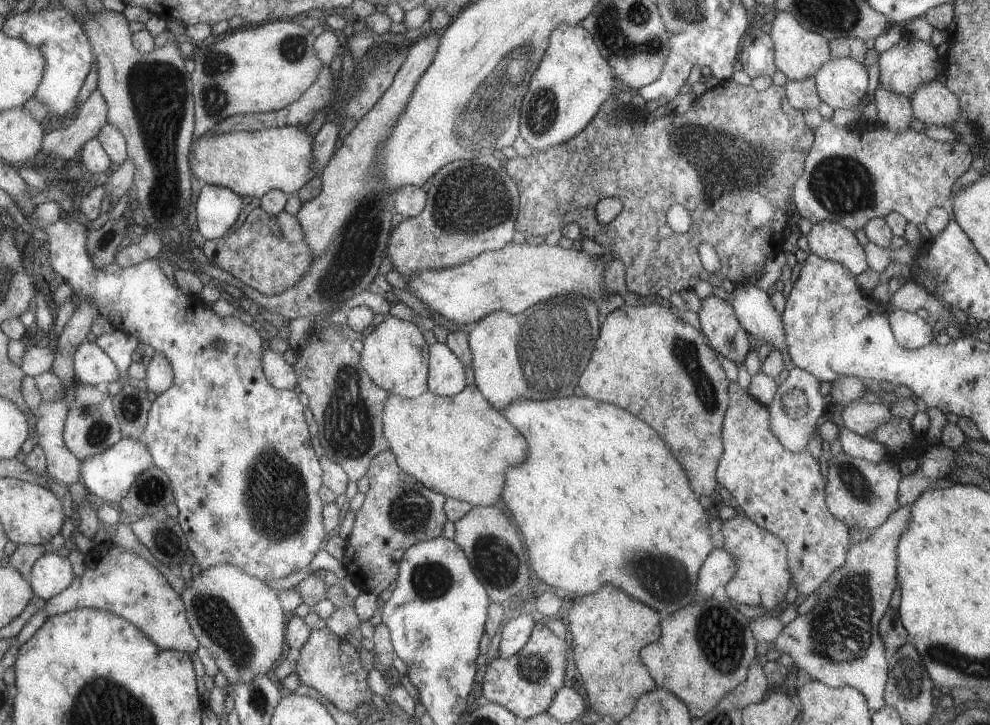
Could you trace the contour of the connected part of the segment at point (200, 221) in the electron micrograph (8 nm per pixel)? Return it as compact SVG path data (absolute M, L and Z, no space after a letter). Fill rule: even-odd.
M217 184L201 185L192 213L196 230L204 240L223 236L237 220L243 206L241 196L233 190Z

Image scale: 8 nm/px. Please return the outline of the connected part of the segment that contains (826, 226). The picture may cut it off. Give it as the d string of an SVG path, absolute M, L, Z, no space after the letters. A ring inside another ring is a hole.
M815 222L807 236L809 251L819 258L841 263L851 274L867 270L865 253L856 235L834 222Z

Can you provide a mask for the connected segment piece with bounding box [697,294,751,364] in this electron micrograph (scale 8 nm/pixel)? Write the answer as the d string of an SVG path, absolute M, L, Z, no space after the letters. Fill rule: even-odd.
M713 294L700 302L697 316L707 342L723 358L731 360L733 364L741 364L751 346L732 305Z

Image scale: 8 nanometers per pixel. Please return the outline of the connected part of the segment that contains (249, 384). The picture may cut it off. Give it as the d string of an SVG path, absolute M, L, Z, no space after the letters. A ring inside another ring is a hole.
M67 214L67 218L61 218L55 224L47 224L45 232L49 234L49 246L51 246L52 267L57 277L61 281L66 281L73 286L76 296L81 300L91 302L99 312L103 320L109 320L116 329L121 332L134 336L143 344L149 344L153 350L161 352L171 363L173 370L173 380L171 386L158 394L148 410L148 424L145 425L144 433L141 440L145 446L149 446L149 454L152 455L153 465L167 478L173 490L174 503L178 508L178 514L175 518L179 523L184 534L189 534L189 552L192 562L195 562L200 570L205 570L215 564L231 564L237 566L239 570L244 570L245 574L253 575L261 579L264 583L269 580L280 578L285 582L293 579L293 573L305 574L307 564L315 556L319 548L324 548L325 529L321 524L321 500L318 495L319 487L322 485L322 470L319 468L317 456L313 454L313 447L310 443L310 434L308 426L303 420L303 406L297 402L297 394L291 390L279 390L270 384L267 376L264 374L261 366L261 340L259 334L251 328L251 325L239 320L237 313L222 317L217 316L213 310L205 308L199 296L191 296L181 292L179 287L173 286L169 278L165 276L159 263L155 258L142 260L141 262L129 267L121 267L113 263L109 266L97 266L95 260L89 256L87 225L81 225L75 222ZM221 345L221 349L216 347Z

